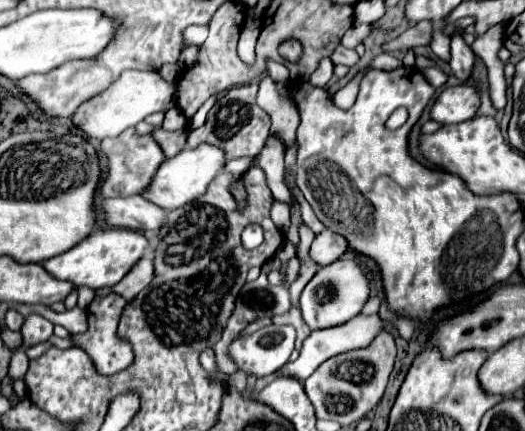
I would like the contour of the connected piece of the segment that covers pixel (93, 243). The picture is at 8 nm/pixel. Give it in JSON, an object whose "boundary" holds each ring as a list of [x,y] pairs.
{"boundary":[[[100,229],[100,231],[90,233],[84,241],[80,241],[80,245],[74,245],[72,249],[68,249],[68,253],[62,253],[62,255],[56,255],[56,257],[44,261],[44,269],[48,269],[48,273],[52,273],[56,279],[72,281],[76,287],[80,287],[80,285],[90,287],[90,289],[112,287],[144,255],[146,247],[148,247],[148,241],[138,231]]]}

